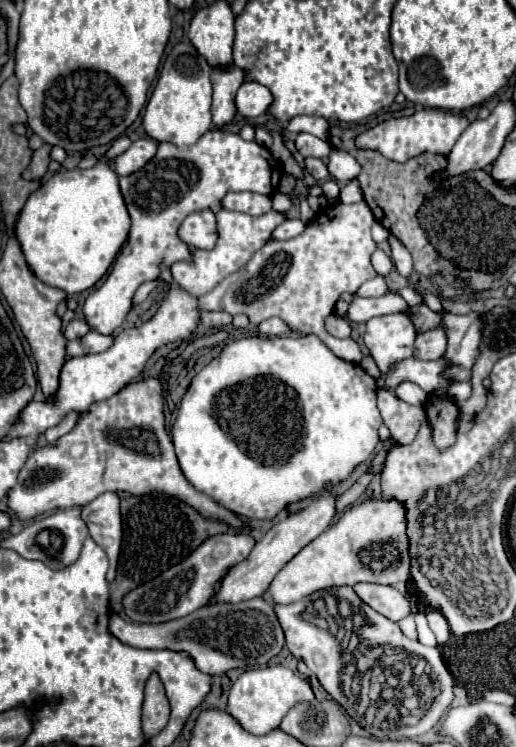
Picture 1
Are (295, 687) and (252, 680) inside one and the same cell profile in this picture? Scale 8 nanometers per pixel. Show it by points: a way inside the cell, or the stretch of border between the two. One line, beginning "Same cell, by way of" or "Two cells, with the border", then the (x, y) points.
Same cell, by way of (258, 676)

